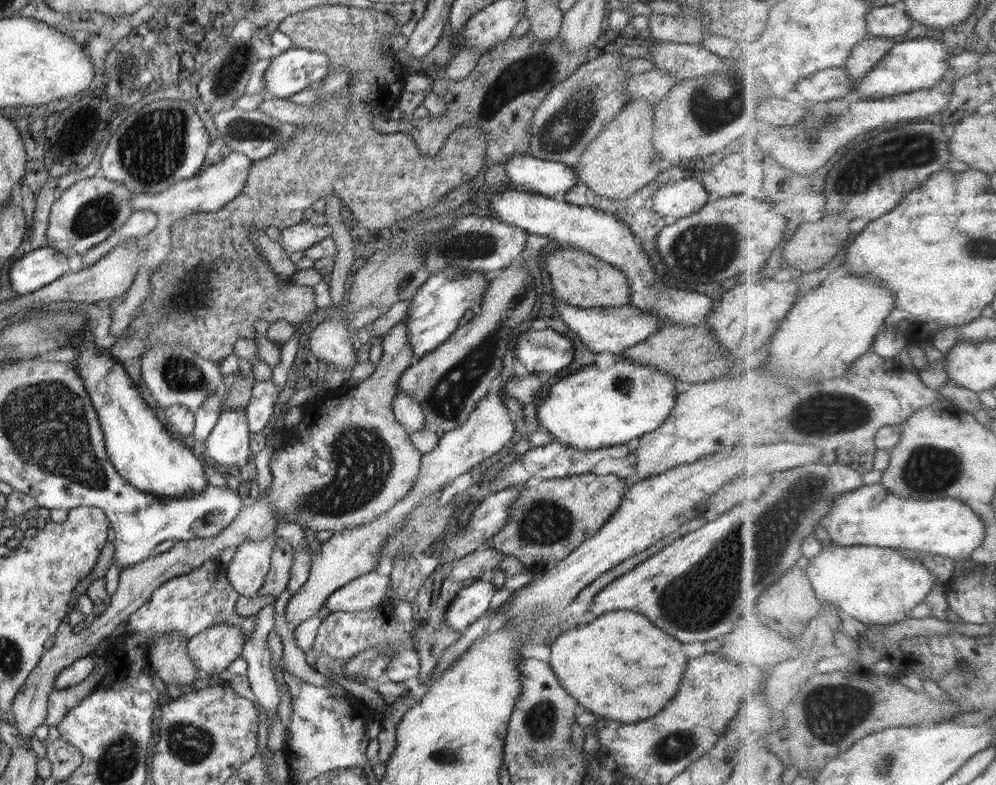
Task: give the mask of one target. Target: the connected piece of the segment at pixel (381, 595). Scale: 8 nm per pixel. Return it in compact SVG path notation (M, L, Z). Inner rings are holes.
M376 570L365 576L348 582L343 588L337 589L324 606L334 612L361 612L369 610L373 605L382 603L389 598L387 595L391 580L380 576Z

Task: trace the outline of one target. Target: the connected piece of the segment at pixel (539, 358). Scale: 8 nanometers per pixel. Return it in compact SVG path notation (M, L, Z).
M523 330L516 338L516 358L529 373L556 374L574 360L574 344L560 332L546 330Z

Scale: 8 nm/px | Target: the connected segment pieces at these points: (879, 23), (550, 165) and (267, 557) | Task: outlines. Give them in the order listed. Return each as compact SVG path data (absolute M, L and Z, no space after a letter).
M901 4L876 7L868 16L868 29L871 36L890 37L904 36L912 30L914 19L908 15Z
M530 154L515 155L505 162L506 175L512 188L555 198L556 195L566 194L577 184L578 176L574 167L568 167L560 162L546 161Z
M275 534L260 542L242 542L232 556L233 560L224 566L230 585L241 596L255 599L263 588L270 570Z

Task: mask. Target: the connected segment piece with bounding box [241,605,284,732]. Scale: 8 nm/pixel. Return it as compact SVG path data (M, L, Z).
M274 605L266 606L254 614L256 629L250 639L243 644L241 656L246 660L246 678L250 682L253 696L266 710L266 728L271 730L271 719L277 714L283 695L276 688L274 673L271 669L271 655L267 637L274 627Z

